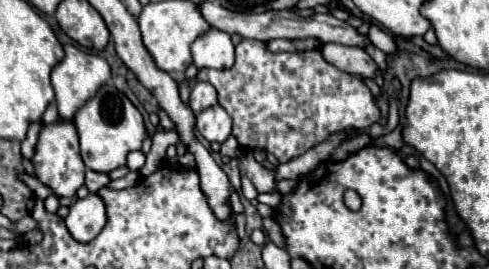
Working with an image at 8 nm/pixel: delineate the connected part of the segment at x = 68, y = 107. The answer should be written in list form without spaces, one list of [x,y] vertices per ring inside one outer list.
[[[65,45],[65,57],[51,73],[51,85],[55,89],[59,117],[63,121],[73,123],[77,109],[81,109],[81,105],[85,105],[85,101],[89,101],[89,97],[93,97],[93,93],[97,93],[97,89],[109,81],[109,77],[111,77],[111,69],[103,57],[85,53],[85,51],[77,49],[75,45]]]

